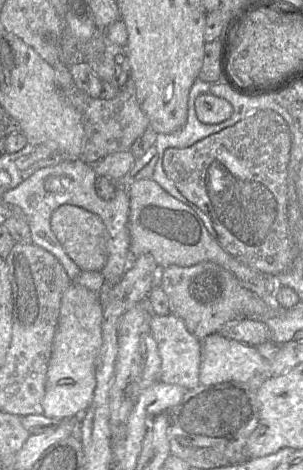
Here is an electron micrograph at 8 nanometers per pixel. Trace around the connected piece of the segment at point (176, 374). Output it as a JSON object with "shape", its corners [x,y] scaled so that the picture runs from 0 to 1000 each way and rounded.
{"shape":[[[571,666],[548,672],[505,668],[492,691],[531,760],[531,787],[521,809],[554,817],[594,819],[620,830],[647,826],[660,817],[663,723],[630,711],[607,683]]]}

